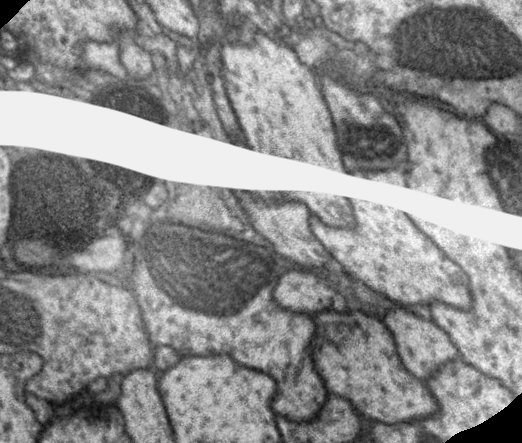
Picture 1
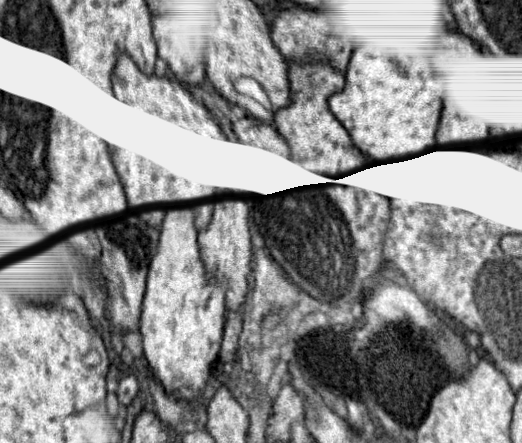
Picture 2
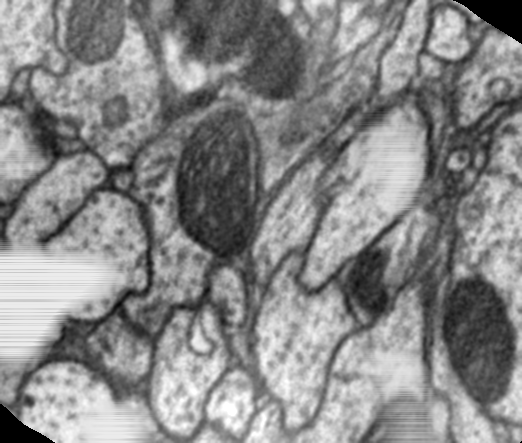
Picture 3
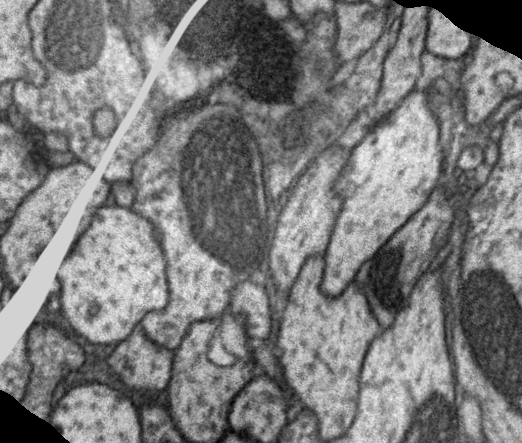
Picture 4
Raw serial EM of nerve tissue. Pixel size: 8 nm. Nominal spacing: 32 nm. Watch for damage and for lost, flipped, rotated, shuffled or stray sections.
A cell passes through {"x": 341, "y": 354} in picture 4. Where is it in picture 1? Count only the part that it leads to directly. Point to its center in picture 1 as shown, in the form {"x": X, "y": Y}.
{"x": 387, "y": 250}

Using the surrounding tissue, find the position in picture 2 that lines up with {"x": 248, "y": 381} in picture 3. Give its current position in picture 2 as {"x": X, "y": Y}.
{"x": 182, "y": 78}

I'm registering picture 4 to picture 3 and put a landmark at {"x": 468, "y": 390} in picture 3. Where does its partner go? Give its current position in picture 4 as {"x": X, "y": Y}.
{"x": 495, "y": 384}

